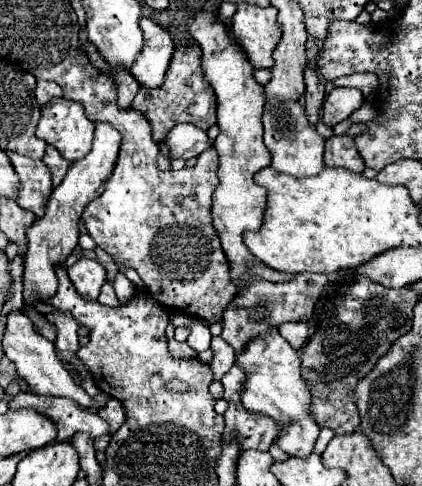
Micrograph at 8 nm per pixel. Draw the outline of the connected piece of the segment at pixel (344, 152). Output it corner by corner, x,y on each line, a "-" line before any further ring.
334,135
326,141
324,163
326,167
344,167
356,173
364,171
364,161
354,145
354,137
350,135

